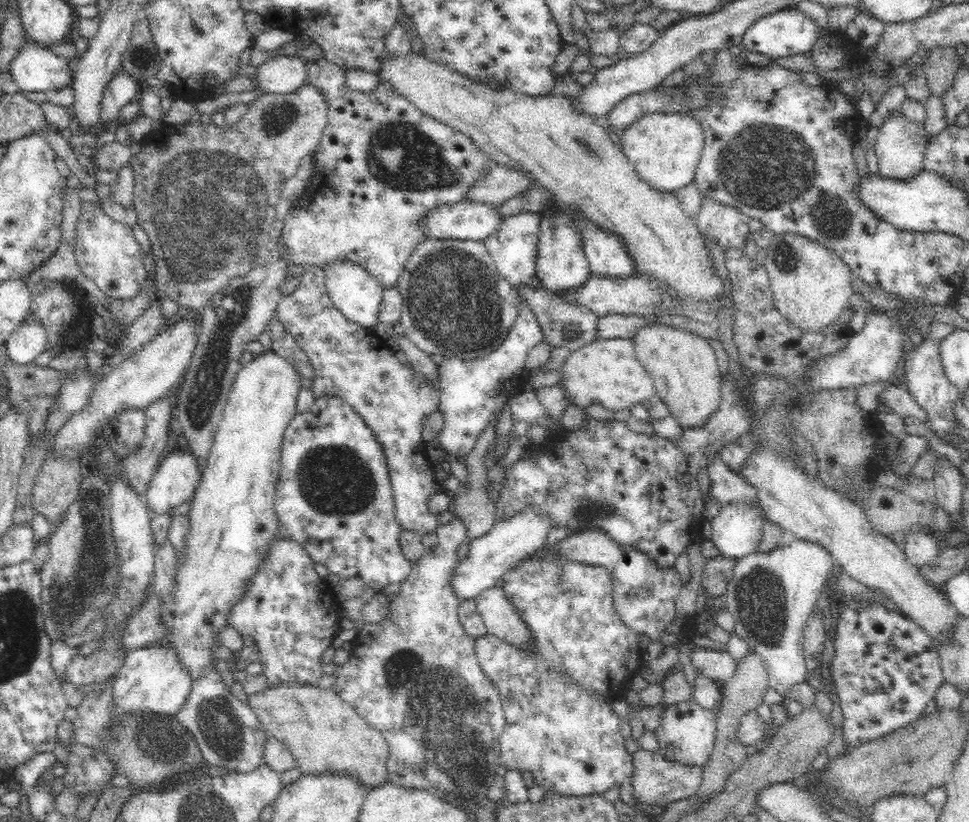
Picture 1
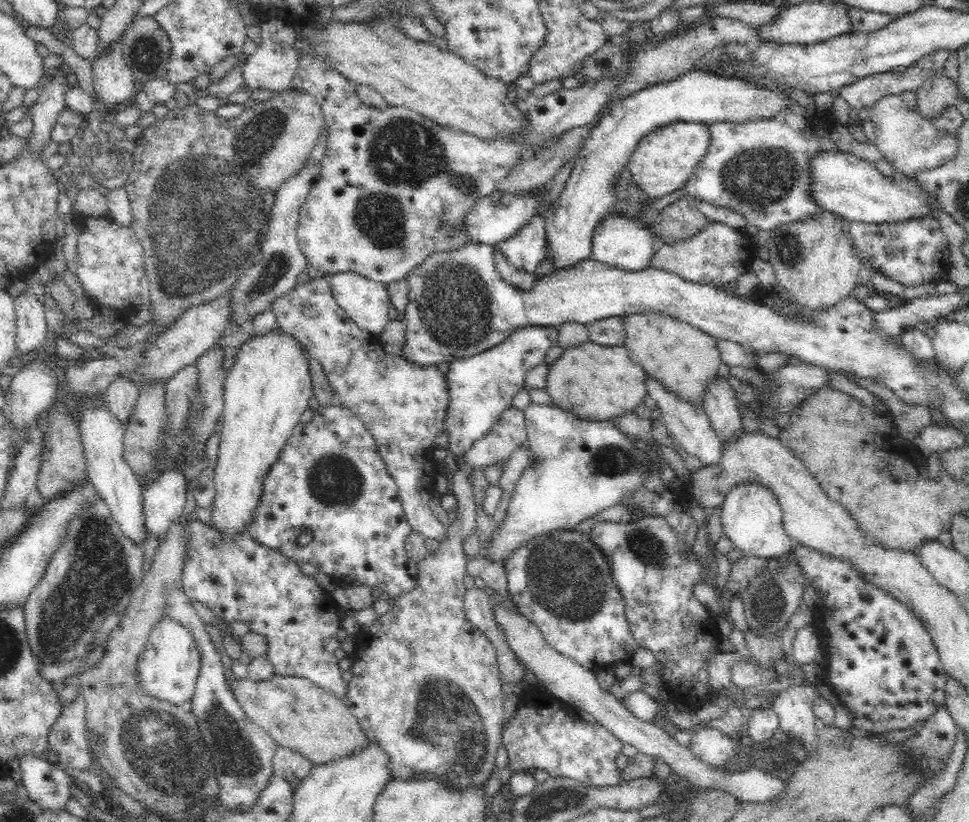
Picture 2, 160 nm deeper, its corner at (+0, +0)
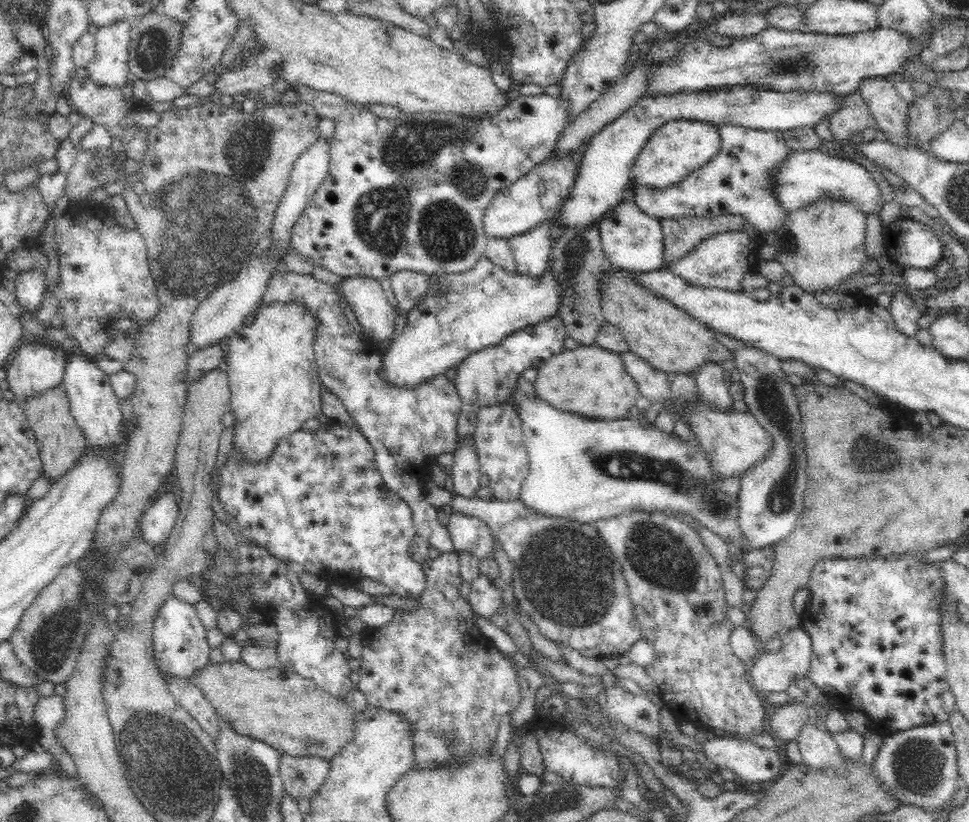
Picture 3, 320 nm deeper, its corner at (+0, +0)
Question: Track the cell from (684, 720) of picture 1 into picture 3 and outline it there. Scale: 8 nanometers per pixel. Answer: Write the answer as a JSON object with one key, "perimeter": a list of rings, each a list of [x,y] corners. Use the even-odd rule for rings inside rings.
{"perimeter":[[[704,736],[702,752],[706,759],[719,768],[730,768],[736,776],[763,785],[772,778],[780,776],[783,765],[779,754],[768,748],[739,738],[723,736]]]}

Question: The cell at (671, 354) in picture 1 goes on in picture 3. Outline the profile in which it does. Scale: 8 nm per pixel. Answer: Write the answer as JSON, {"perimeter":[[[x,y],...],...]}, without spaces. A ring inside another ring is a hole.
{"perimeter":[[[616,267],[612,268],[613,274],[607,282],[604,282],[606,286],[602,286],[602,292],[600,292],[602,293],[602,298],[600,298],[601,310],[604,320],[618,327],[624,335],[628,351],[645,360],[653,370],[669,374],[684,373],[692,377],[700,370],[700,366],[707,365],[708,362],[720,364],[724,360],[731,359],[732,350],[720,343],[718,337],[714,336],[712,331],[708,330],[701,322],[676,309],[670,302],[656,298],[653,294],[649,294],[649,292],[636,286],[631,281],[630,274],[632,273],[626,273],[626,271],[616,269]]]}

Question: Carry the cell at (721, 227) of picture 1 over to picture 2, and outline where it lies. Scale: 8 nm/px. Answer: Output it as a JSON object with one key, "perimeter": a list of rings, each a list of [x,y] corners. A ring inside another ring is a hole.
{"perimeter":[[[707,218],[705,225],[688,238],[656,245],[651,254],[650,267],[676,274],[688,282],[717,287],[742,278],[750,269],[756,250],[752,235],[746,228],[732,228],[724,222]]]}

